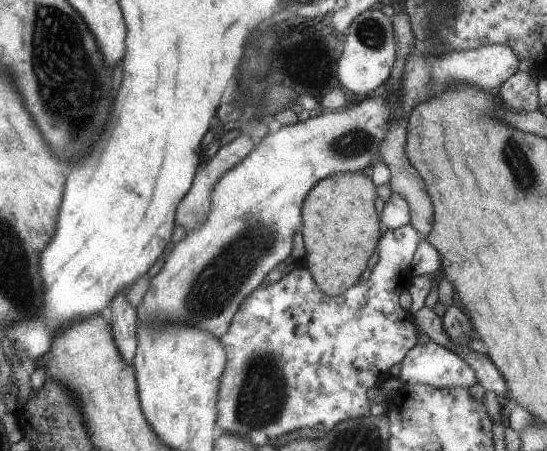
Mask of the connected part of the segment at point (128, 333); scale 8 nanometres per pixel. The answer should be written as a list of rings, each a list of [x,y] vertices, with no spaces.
[[[119,290],[111,296],[106,306],[110,312],[109,328],[113,336],[113,344],[125,364],[132,366],[137,339],[135,338],[136,312],[125,298],[125,291]]]

